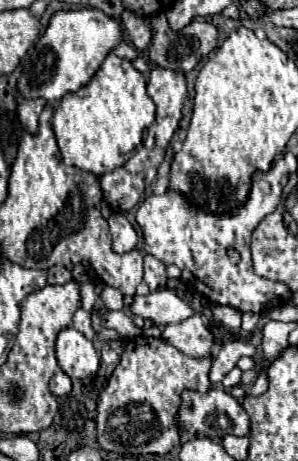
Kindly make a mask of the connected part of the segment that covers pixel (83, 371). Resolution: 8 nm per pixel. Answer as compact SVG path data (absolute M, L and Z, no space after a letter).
M65 327L55 345L59 367L73 379L83 379L87 375L93 375L99 369L99 355L93 345L83 333L79 333L73 327Z

